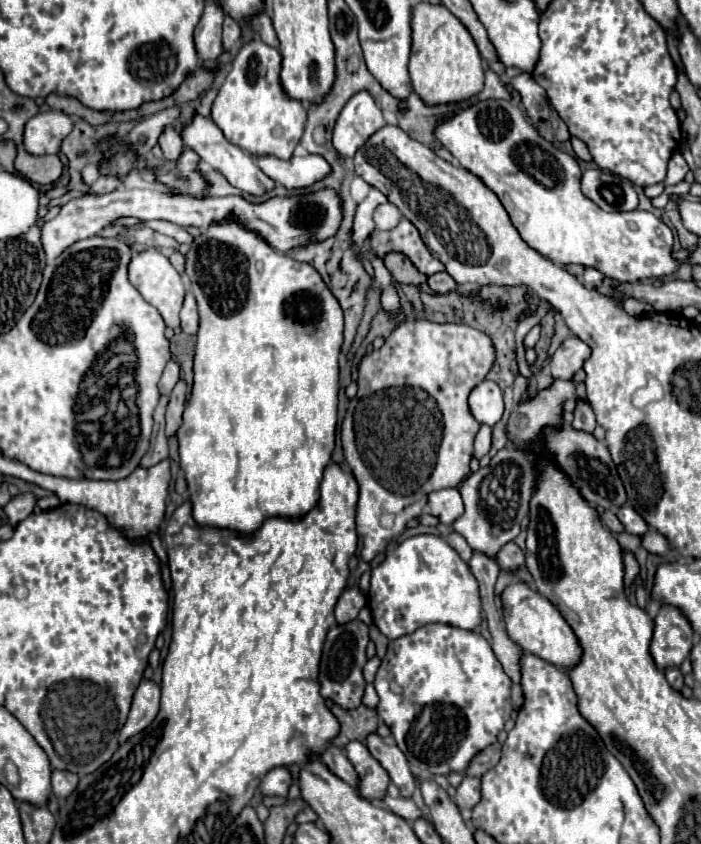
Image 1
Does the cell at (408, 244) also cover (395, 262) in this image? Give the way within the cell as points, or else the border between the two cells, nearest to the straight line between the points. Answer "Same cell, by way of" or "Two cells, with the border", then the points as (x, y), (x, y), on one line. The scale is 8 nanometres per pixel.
Two cells, with the border (382, 259), (386, 253), (403, 253), (406, 257), (410, 258), (410, 261), (418, 268), (418, 271), (421, 271), (428, 277)

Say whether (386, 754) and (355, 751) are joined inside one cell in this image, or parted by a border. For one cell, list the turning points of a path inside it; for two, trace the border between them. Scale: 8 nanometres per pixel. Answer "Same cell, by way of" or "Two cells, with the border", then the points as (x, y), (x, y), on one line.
Two cells, with the border (365, 743), (366, 747), (368, 747), (368, 749), (370, 750), (370, 753), (380, 762), (380, 765), (382, 765), (382, 767), (386, 769), (391, 781)

